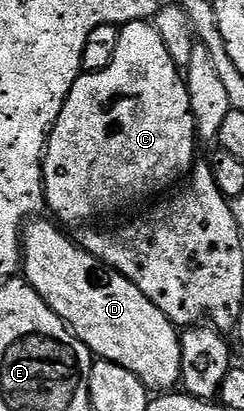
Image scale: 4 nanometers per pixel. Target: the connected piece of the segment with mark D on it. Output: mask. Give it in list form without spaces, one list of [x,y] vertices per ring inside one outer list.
[[[30,220],[23,230],[24,280],[47,302],[51,311],[55,311],[55,315],[64,319],[76,337],[93,352],[94,358],[127,367],[127,371],[131,371],[131,375],[139,378],[150,391],[172,390],[181,379],[181,333],[178,326],[169,321],[167,315],[163,315],[163,311],[159,311],[159,307],[155,307],[155,303],[131,283],[131,279],[82,249],[70,234],[68,237],[61,230],[64,228],[60,224],[41,220]]]

